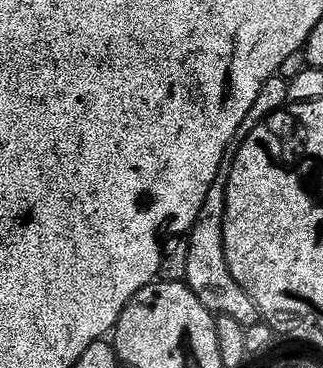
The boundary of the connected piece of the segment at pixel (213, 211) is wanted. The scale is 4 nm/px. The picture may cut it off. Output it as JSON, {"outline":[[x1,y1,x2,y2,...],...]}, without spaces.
{"outline":[[280,75,270,78,262,90,258,90,258,98,254,106,250,106,250,114,246,114,246,119,242,121,242,126,238,126,238,134,226,146,226,154,222,158,222,166,218,166,218,178,214,178,214,186,210,186,210,194,206,194,206,202,202,202,202,214,194,222,192,231,187,233,188,245,190,246,190,258,186,261,186,283,188,288,206,306,206,310,213,316,225,316,234,318,238,326,243,328,254,327,261,323,262,317,254,298,234,282,234,274,230,274,230,266,226,266,226,250,224,249,224,219,226,218,226,190,230,182,230,170,234,170,234,158,238,158,238,150,250,134,264,120,269,120,275,112,280,111,289,103,288,83]]}

